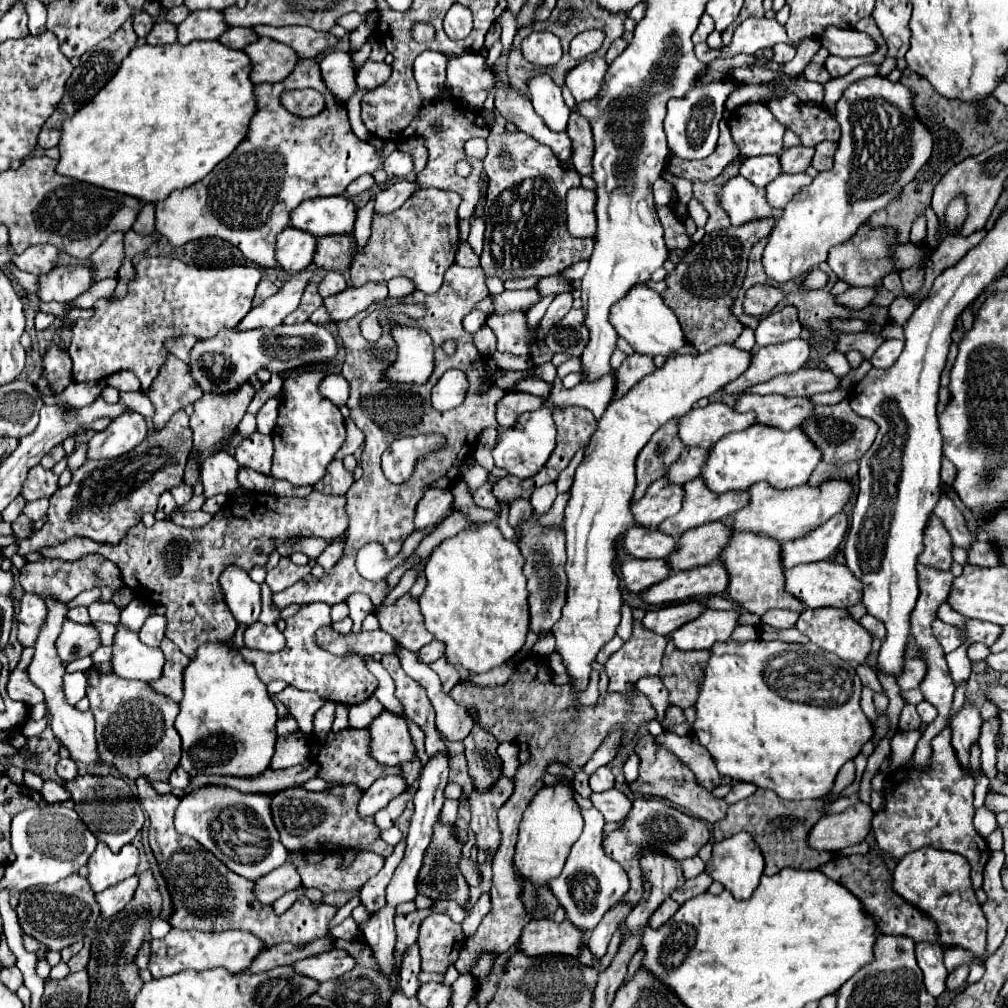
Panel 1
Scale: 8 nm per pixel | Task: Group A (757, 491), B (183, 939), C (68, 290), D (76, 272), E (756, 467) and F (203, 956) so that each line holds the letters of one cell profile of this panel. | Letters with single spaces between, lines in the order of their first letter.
A
B F
C D
E

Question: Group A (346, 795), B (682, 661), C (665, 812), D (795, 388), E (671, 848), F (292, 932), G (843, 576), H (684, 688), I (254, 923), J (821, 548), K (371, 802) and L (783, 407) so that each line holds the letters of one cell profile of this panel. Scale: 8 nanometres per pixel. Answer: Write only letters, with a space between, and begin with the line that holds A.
A
B H
C E
D
F I
G
J
K
L

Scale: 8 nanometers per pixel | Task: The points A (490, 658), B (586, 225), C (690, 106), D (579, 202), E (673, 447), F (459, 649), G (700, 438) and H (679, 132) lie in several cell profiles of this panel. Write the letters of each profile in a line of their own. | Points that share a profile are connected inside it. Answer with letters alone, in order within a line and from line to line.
A F
B D
C H
E
G

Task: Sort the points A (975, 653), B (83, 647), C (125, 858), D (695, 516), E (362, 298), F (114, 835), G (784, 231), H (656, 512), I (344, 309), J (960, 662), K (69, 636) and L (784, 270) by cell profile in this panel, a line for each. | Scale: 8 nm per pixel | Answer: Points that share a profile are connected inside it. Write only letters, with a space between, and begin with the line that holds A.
A
B K
C
D
E I
F
G L
H
J

